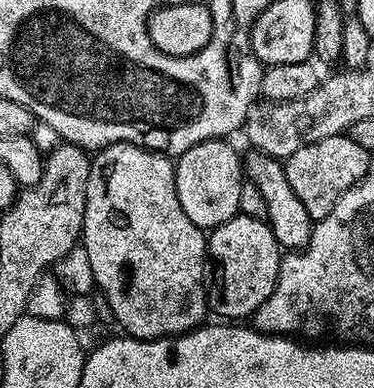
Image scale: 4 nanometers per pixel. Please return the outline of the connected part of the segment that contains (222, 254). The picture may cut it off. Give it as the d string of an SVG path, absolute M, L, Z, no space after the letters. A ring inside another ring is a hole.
M240 215L215 227L207 237L207 253L217 264L217 286L207 293L207 305L221 319L249 319L275 291L283 250L275 239L268 221Z

